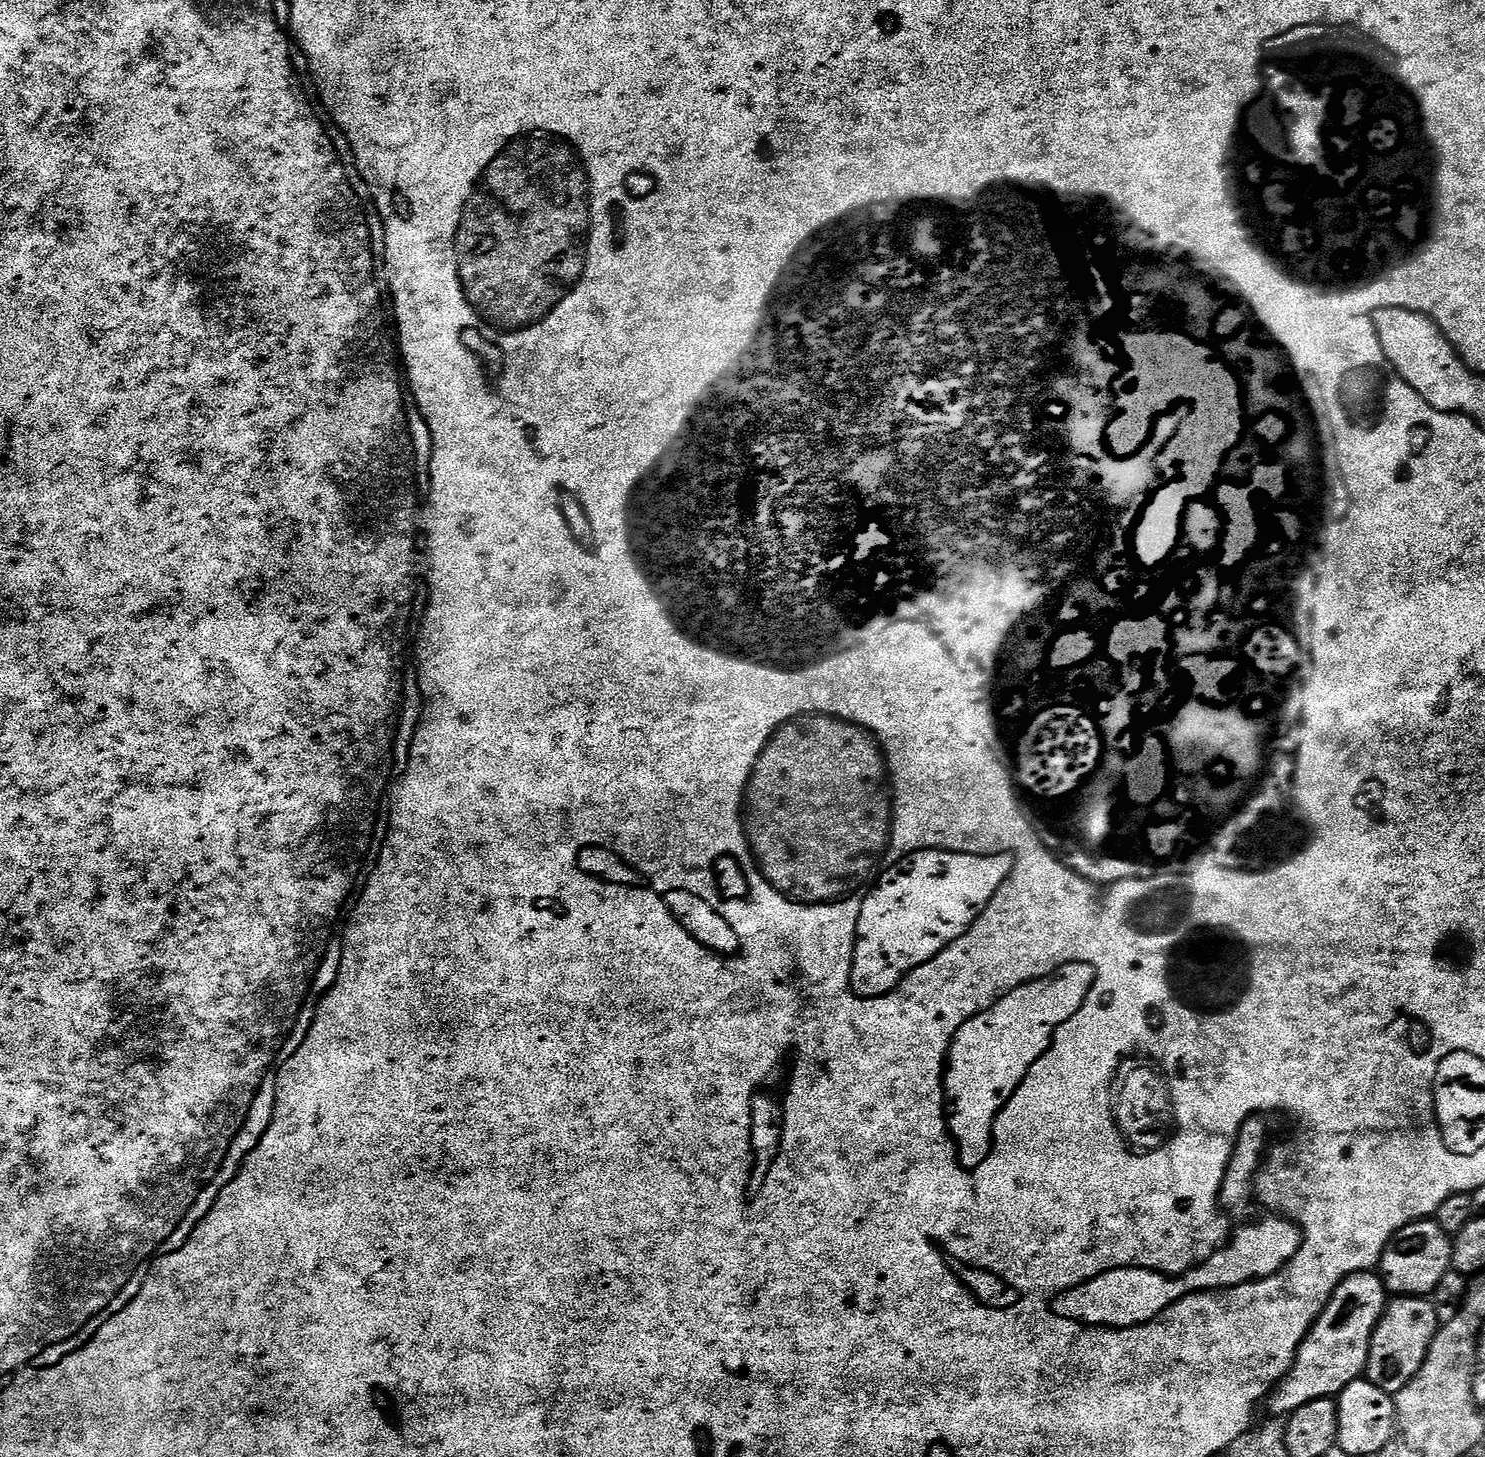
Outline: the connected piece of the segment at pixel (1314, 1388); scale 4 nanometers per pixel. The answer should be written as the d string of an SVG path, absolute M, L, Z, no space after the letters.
M1369 1270L1348 1276L1336 1287L1330 1302L1316 1319L1316 1325L1296 1352L1296 1360L1287 1376L1276 1385L1270 1405L1280 1418L1291 1416L1294 1410L1318 1398L1340 1395L1350 1382L1361 1379L1368 1367L1370 1338L1374 1334L1390 1299L1384 1281L1375 1271Z

